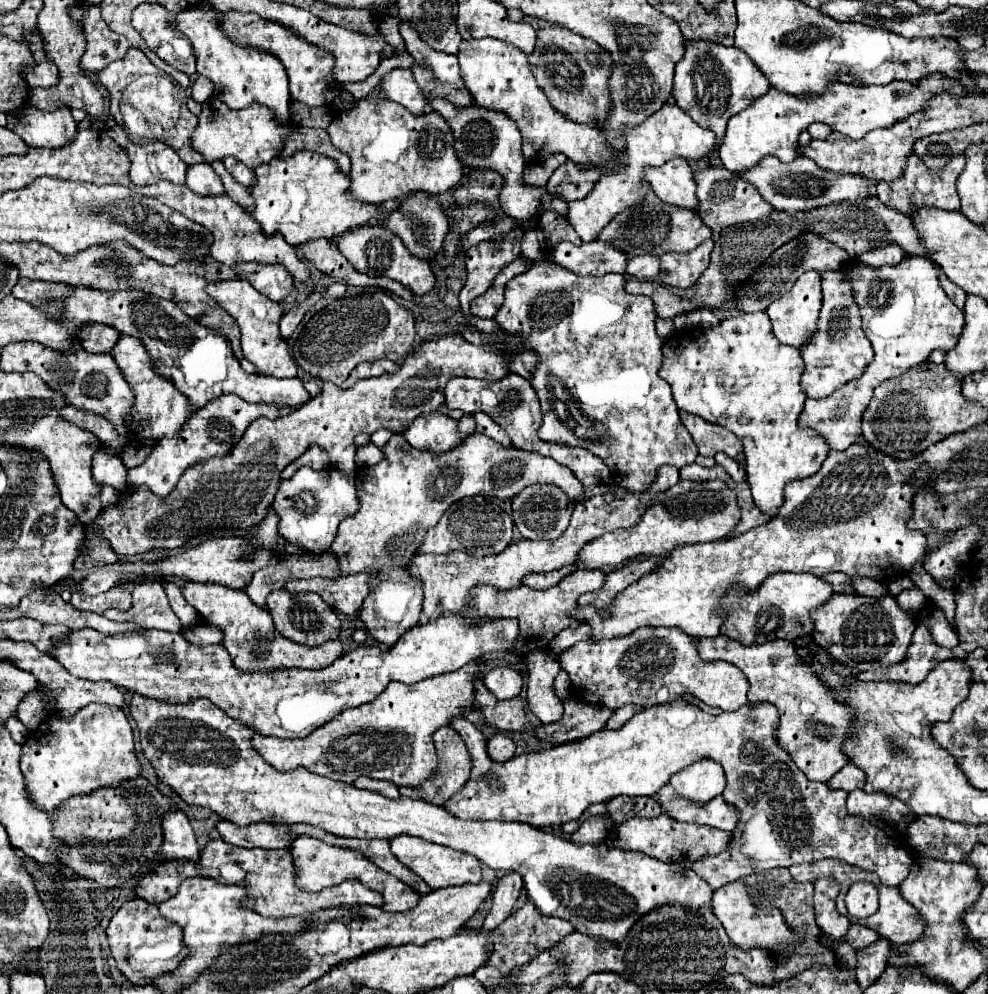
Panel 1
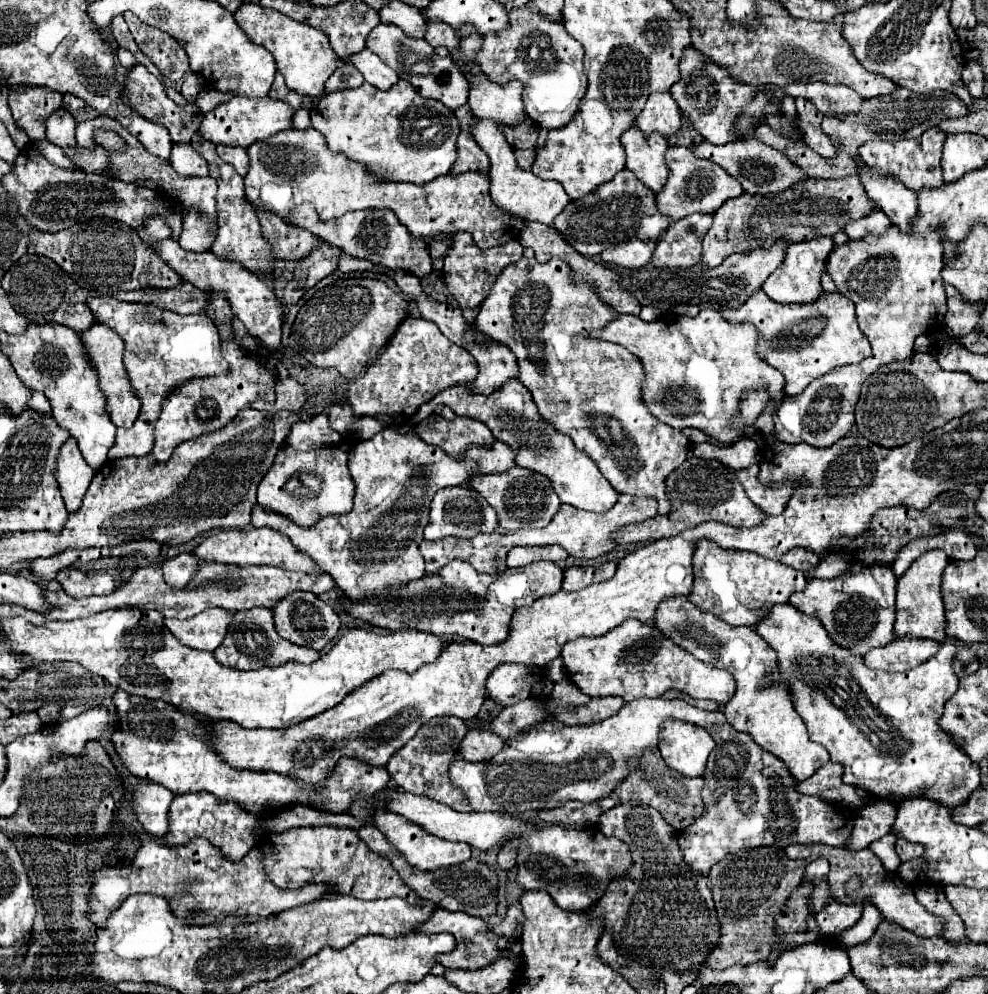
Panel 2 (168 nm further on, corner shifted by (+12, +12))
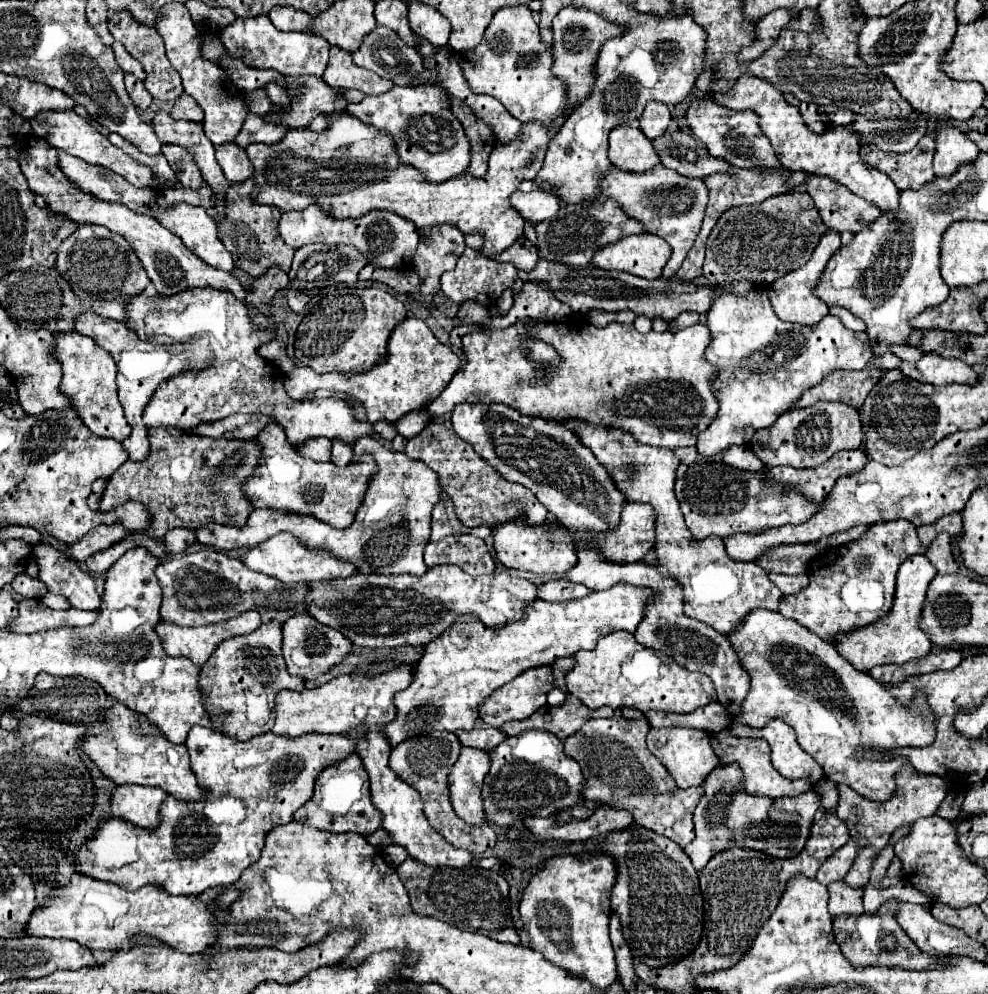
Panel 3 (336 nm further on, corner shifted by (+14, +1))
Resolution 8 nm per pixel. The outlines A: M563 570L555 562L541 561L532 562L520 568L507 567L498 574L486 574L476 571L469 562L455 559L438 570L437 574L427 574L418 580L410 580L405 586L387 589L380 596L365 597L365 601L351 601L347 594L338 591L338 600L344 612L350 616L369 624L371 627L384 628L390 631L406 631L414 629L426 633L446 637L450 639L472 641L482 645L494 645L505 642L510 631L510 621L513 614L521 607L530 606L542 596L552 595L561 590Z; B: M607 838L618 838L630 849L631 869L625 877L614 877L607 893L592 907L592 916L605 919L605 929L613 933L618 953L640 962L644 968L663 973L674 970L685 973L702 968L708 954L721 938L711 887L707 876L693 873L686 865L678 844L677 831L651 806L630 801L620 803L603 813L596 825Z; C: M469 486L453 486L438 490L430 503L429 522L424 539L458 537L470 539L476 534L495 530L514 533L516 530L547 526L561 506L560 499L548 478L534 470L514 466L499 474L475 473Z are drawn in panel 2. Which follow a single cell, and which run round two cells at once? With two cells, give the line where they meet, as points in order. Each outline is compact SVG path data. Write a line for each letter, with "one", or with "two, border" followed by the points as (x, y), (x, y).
A: one
B: one
C: two, border (468, 487), (479, 493), (495, 512), (498, 529)

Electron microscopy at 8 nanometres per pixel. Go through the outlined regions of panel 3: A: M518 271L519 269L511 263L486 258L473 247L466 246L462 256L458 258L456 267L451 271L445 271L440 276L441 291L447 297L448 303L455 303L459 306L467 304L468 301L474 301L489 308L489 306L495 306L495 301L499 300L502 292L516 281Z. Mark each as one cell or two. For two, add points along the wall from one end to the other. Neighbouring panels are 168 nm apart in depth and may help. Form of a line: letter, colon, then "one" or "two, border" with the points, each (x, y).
A: one

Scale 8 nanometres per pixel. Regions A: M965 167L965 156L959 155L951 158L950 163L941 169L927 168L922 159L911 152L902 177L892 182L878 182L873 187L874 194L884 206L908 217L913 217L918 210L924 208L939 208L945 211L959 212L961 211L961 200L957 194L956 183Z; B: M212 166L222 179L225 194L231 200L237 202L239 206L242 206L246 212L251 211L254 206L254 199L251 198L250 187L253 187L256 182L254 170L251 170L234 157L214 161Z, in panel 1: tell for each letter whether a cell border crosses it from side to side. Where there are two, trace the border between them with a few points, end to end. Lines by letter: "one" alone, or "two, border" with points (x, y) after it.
A: one
B: two, border (220, 161), (237, 183), (249, 187)

